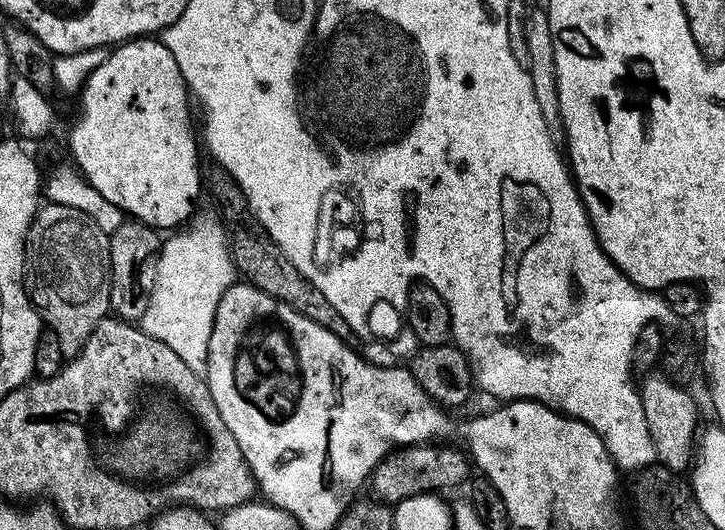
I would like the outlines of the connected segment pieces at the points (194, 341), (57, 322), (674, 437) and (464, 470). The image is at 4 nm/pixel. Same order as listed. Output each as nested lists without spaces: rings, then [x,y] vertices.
[[[199,211],[195,213],[187,226],[161,245],[152,270],[152,289],[148,295],[148,306],[139,319],[139,327],[151,337],[170,346],[194,374],[205,377],[208,373],[209,340],[213,332],[213,322],[217,314],[218,302],[226,289],[236,282],[235,264],[232,261],[227,227],[223,219],[215,212]]]
[[[45,203],[36,209],[36,217],[32,219],[32,225],[28,231],[28,237],[24,243],[24,287],[27,291],[28,298],[32,302],[33,309],[39,312],[41,321],[57,335],[58,342],[61,344],[61,350],[64,354],[72,354],[79,349],[80,345],[88,338],[88,333],[92,331],[94,326],[98,326],[98,322],[109,315],[111,309],[111,258],[110,258],[110,242],[109,233],[102,230],[102,226],[98,226],[98,222],[94,222],[92,216],[88,216],[82,210],[78,210],[74,206],[66,206],[54,203]]]
[[[648,374],[639,385],[642,410],[649,426],[650,438],[653,439],[654,456],[663,467],[680,474],[689,467],[694,456],[694,441],[698,436],[696,428],[696,400],[687,391],[667,375]]]
[[[421,442],[393,448],[371,474],[370,488],[372,484],[373,492],[371,495],[385,504],[398,505],[411,496],[423,492],[436,494],[444,490],[440,488],[452,488],[455,484],[462,483],[464,479],[467,481],[470,457],[467,451],[456,448],[451,448],[448,442]]]

